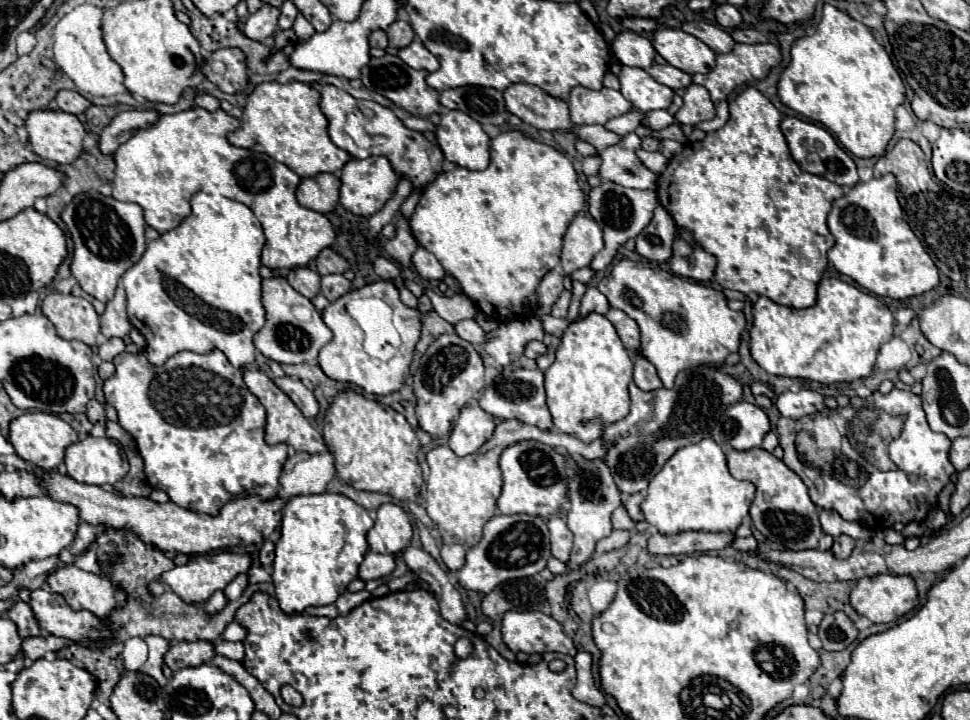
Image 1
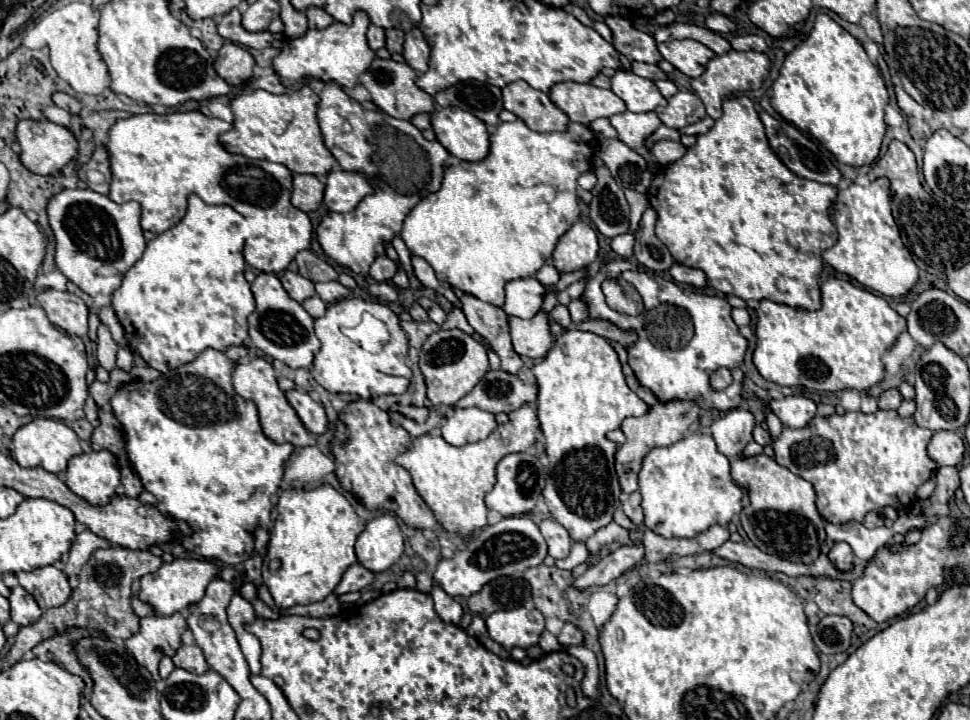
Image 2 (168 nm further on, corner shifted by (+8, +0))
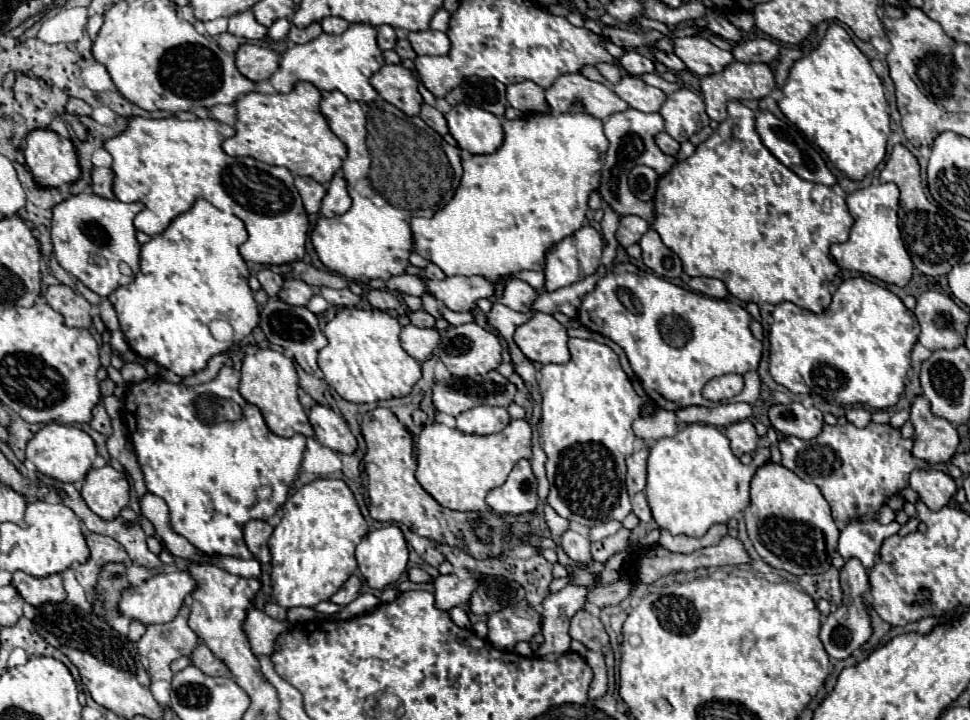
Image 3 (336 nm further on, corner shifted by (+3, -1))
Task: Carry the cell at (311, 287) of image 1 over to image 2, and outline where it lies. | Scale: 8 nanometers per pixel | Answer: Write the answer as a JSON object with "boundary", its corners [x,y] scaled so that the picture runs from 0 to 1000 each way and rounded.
{"boundary":[[[295,375],[295,378],[291,381],[289,392],[291,392],[293,403],[297,406],[297,411],[303,414],[305,419],[311,419],[311,417],[315,417],[315,414],[320,414],[320,411],[326,408],[326,406],[324,406],[324,392],[320,392],[318,386],[309,383],[307,378]]]}

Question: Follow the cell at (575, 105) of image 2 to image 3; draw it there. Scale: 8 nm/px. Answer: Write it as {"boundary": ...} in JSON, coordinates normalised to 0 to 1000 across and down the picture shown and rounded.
{"boundary":[[[599,101],[578,104],[576,110],[572,110],[568,121],[562,124],[562,140],[570,160],[587,154],[587,146],[595,138],[599,138],[605,157],[609,157],[615,165],[624,165],[630,157],[646,151],[646,143],[638,138],[628,121],[609,113]]]}

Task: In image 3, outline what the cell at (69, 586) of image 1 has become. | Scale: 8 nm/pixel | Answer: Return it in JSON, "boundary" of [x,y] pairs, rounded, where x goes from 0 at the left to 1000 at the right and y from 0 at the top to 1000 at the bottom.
{"boundary":[[[15,793],[11,813],[32,840],[42,840],[46,835],[65,835],[69,829],[63,799],[51,799],[51,801],[38,804],[24,793]]]}

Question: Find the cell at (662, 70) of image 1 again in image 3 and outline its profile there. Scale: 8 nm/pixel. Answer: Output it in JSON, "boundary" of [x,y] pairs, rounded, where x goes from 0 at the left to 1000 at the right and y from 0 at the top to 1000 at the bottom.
{"boundary":[[[644,71],[644,76],[636,85],[648,104],[663,104],[675,99],[675,88],[657,71]]]}

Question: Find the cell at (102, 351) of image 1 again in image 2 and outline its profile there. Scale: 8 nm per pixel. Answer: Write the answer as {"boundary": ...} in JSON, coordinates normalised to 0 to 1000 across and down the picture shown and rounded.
{"boundary":[[[107,450],[101,453],[101,469],[99,469],[99,494],[101,494],[101,506],[116,514],[120,510],[120,492],[122,478],[115,472],[111,456]]]}

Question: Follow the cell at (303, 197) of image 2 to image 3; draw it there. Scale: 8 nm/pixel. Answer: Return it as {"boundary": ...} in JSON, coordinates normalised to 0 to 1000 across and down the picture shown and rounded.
{"boundary":[[[304,246],[304,260],[312,276],[314,293],[327,296],[331,288],[331,276],[335,274],[335,260],[321,246]]]}

